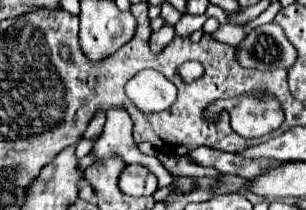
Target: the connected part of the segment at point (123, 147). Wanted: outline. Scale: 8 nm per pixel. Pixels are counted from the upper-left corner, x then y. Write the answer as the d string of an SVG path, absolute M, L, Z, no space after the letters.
M113 108L113 112L107 112L105 130L95 142L91 154L95 156L95 162L107 158L121 158L125 164L145 164L149 170L155 172L158 188L165 188L173 182L173 176L163 168L157 156L145 156L137 150L137 144L133 140L133 120L125 110Z

